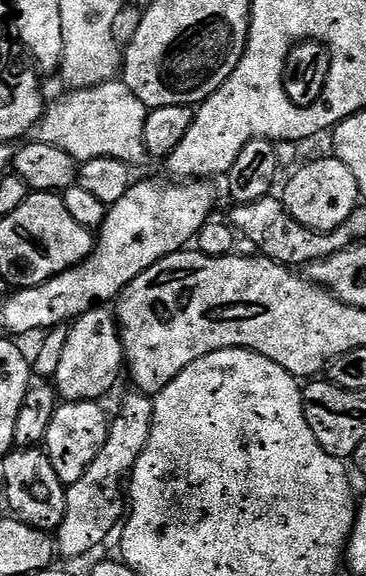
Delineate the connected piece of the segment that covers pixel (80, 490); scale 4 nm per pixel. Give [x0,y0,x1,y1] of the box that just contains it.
[55,390,152,560]

